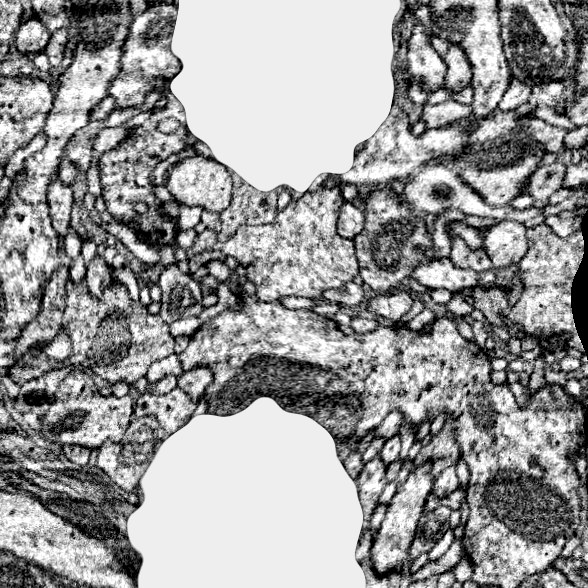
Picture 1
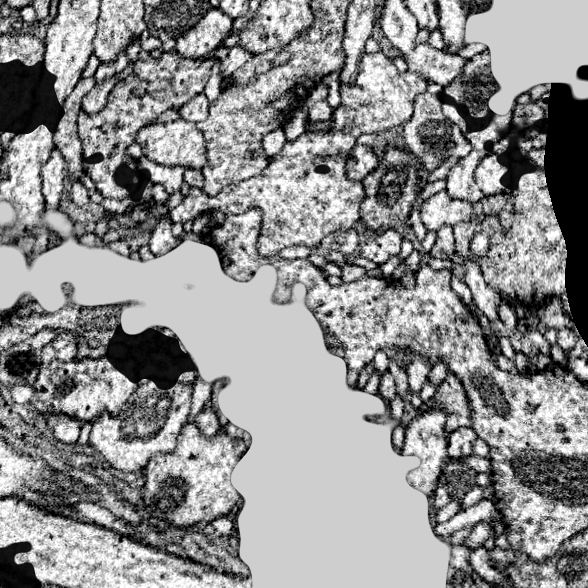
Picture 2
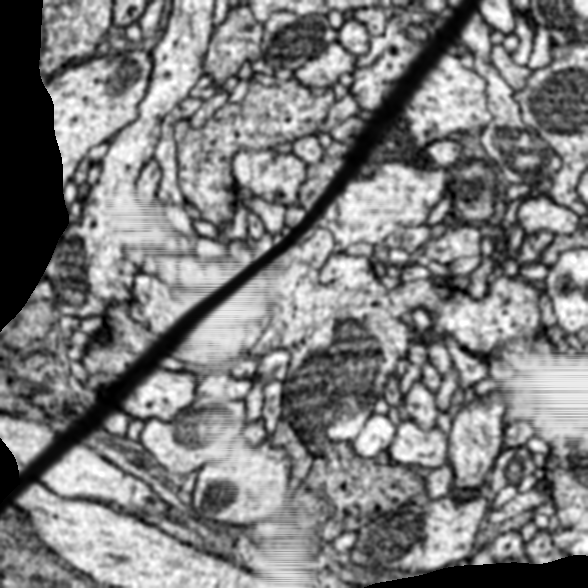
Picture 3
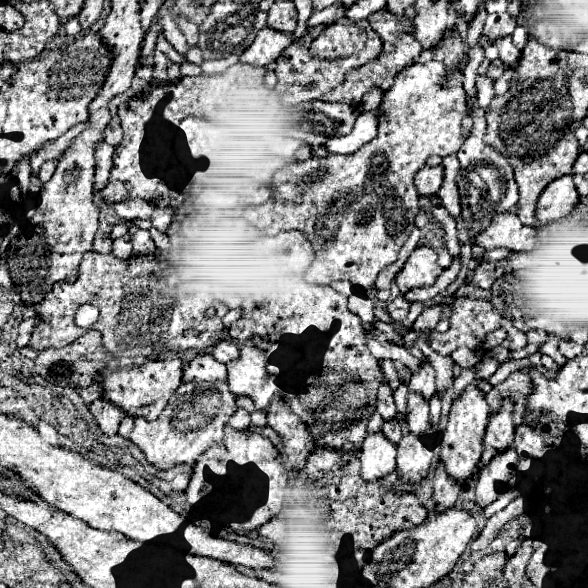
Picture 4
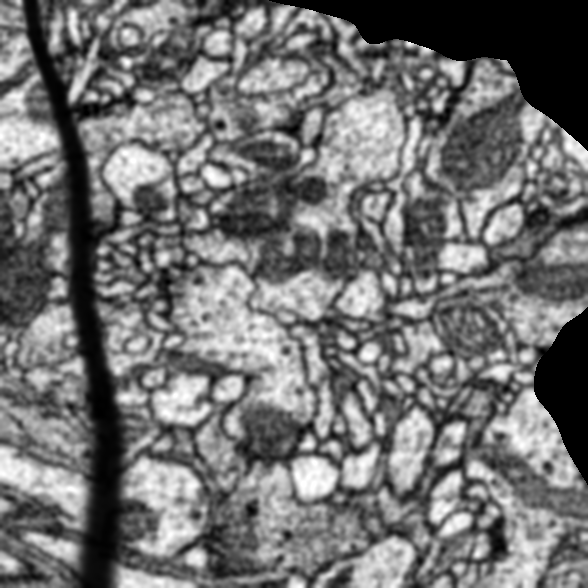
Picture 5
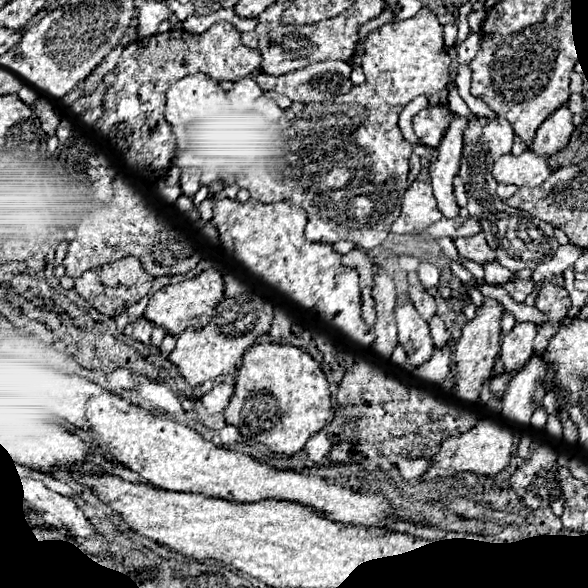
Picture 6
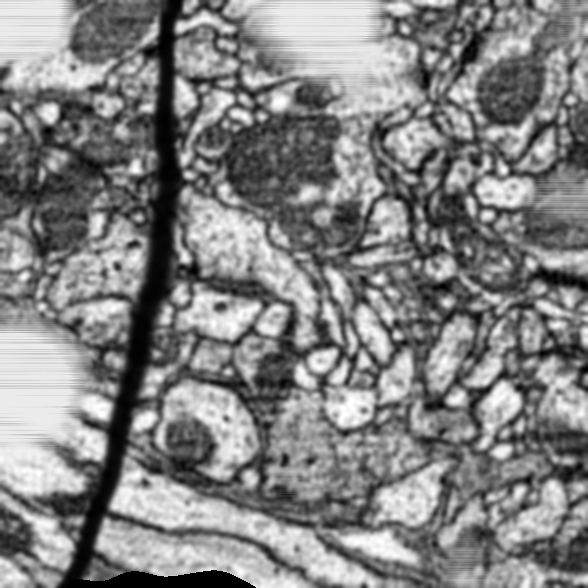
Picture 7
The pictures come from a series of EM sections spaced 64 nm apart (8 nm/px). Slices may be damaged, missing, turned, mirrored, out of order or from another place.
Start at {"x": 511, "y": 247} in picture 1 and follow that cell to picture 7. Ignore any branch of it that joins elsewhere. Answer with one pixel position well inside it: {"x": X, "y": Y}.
{"x": 538, "y": 160}

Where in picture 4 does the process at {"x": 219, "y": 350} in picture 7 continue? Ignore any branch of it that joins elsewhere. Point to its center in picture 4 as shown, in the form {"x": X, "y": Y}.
{"x": 241, "y": 421}

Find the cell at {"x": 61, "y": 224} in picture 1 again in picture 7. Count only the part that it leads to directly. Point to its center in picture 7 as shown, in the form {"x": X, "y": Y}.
{"x": 106, "y": 104}

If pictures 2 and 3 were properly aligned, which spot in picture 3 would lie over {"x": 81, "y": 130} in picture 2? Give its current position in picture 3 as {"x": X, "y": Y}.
{"x": 179, "y": 150}

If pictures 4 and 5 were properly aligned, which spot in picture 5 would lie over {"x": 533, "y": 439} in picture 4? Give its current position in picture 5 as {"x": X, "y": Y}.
{"x": 479, "y": 469}

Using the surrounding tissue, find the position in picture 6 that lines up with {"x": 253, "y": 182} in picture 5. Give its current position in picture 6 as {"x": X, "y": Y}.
{"x": 304, "y": 110}

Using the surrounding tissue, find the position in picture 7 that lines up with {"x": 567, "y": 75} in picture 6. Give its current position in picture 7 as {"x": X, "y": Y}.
{"x": 554, "y": 107}

